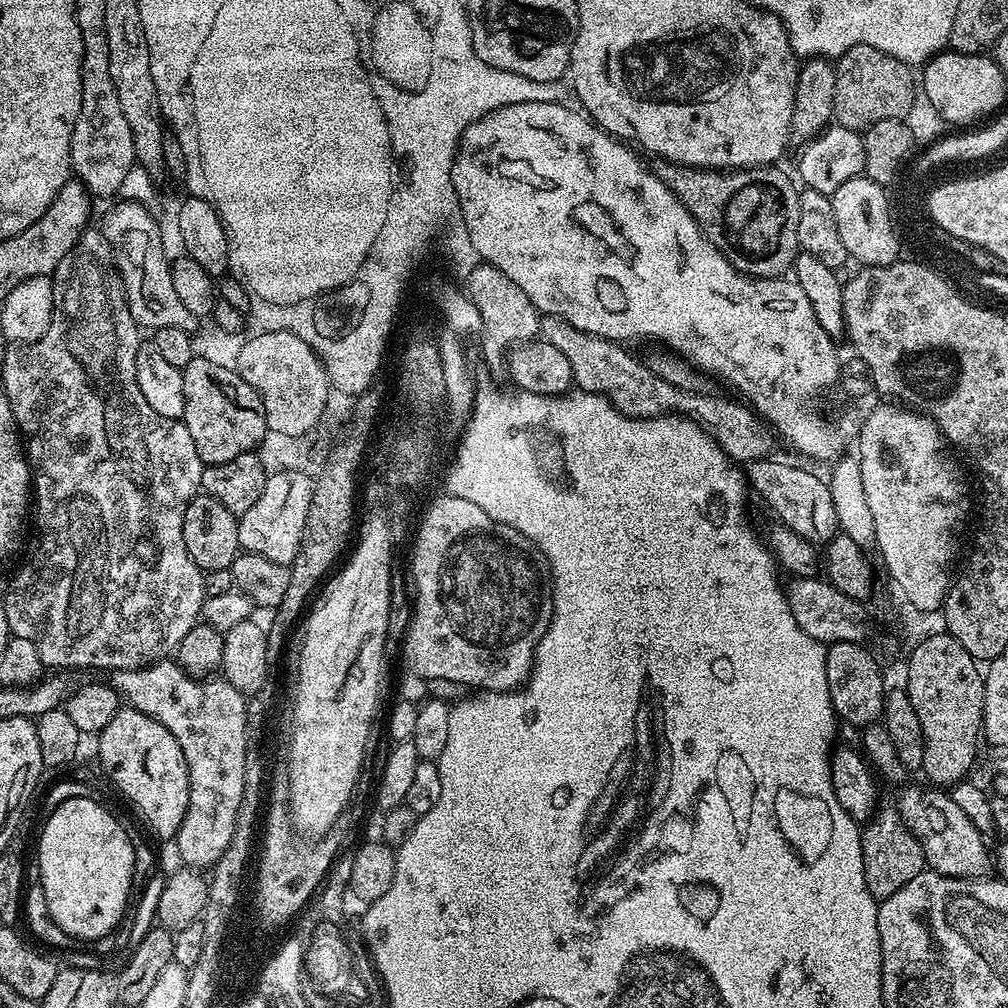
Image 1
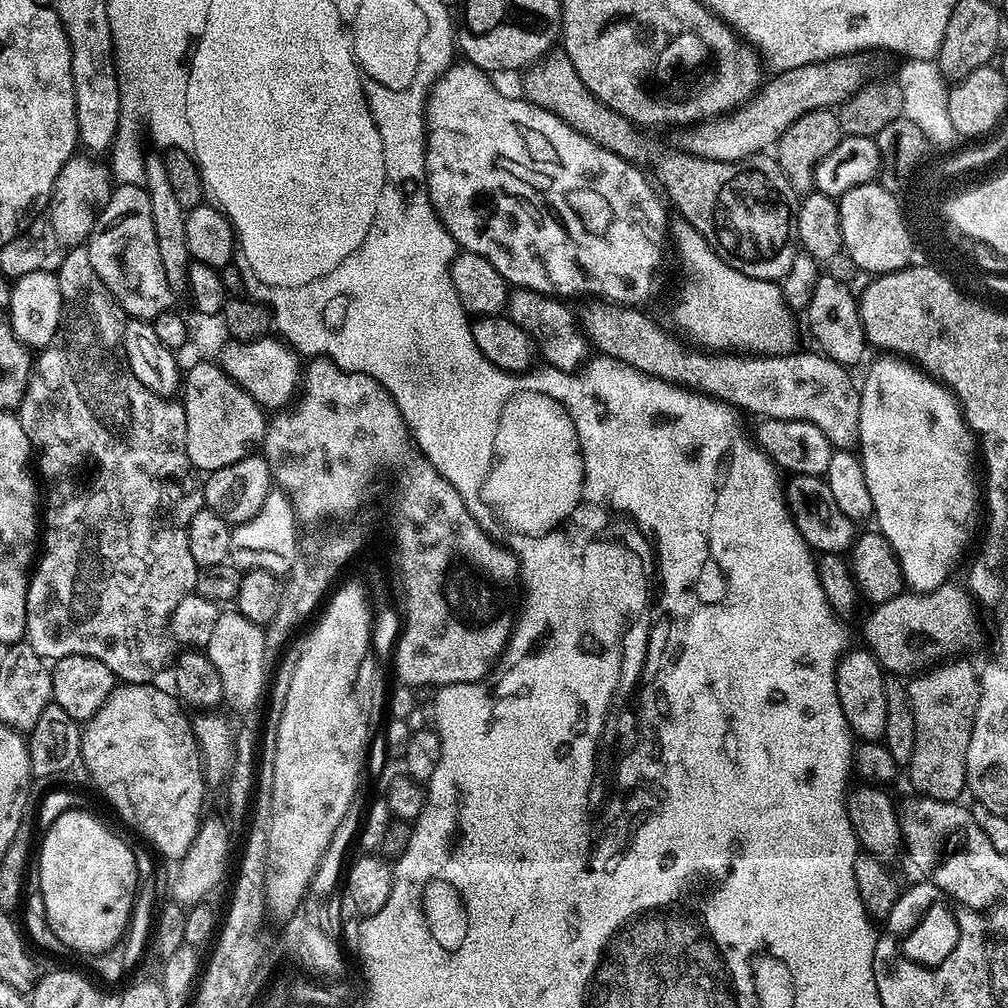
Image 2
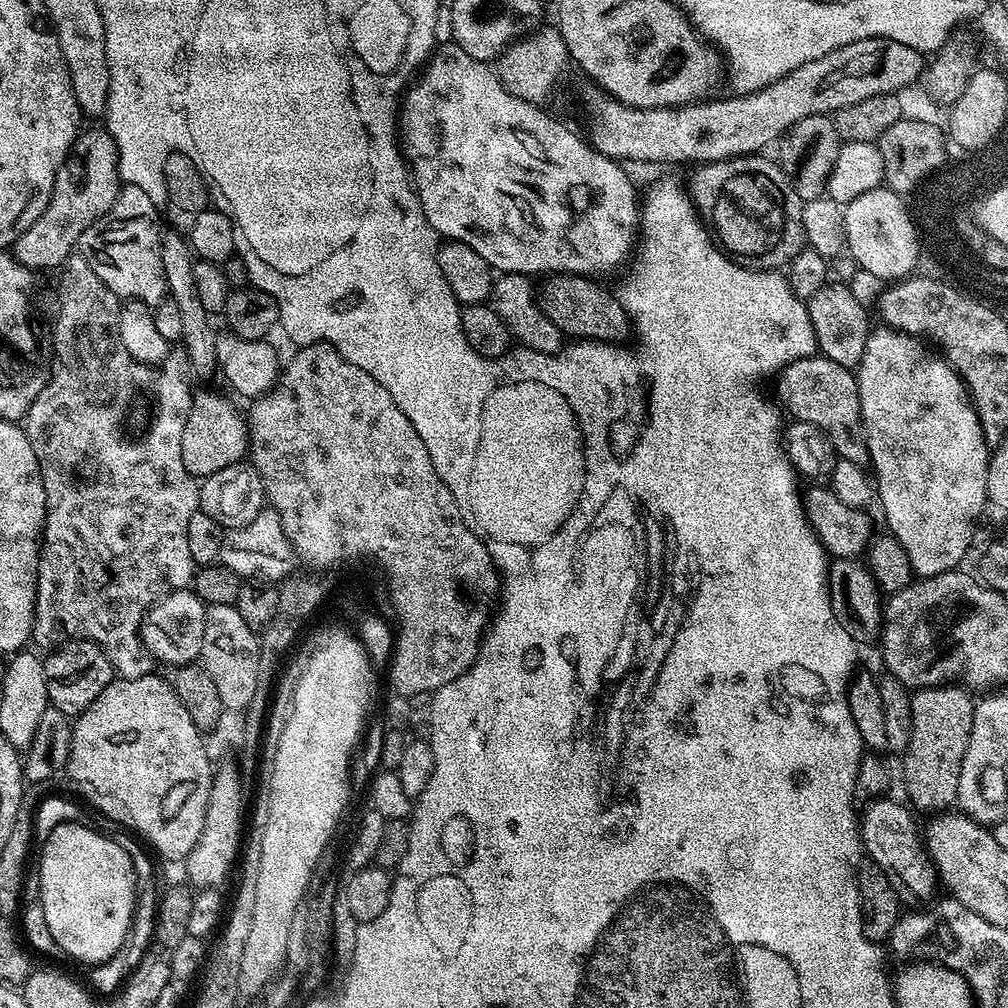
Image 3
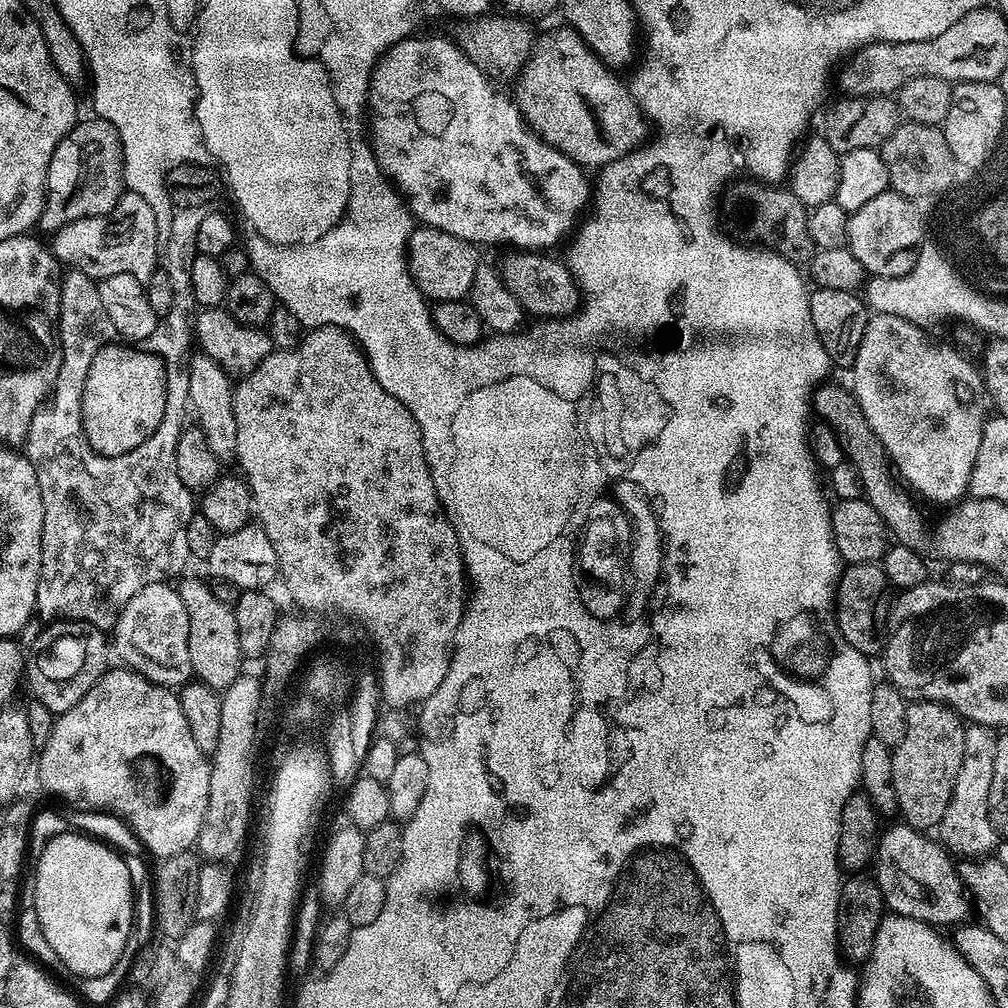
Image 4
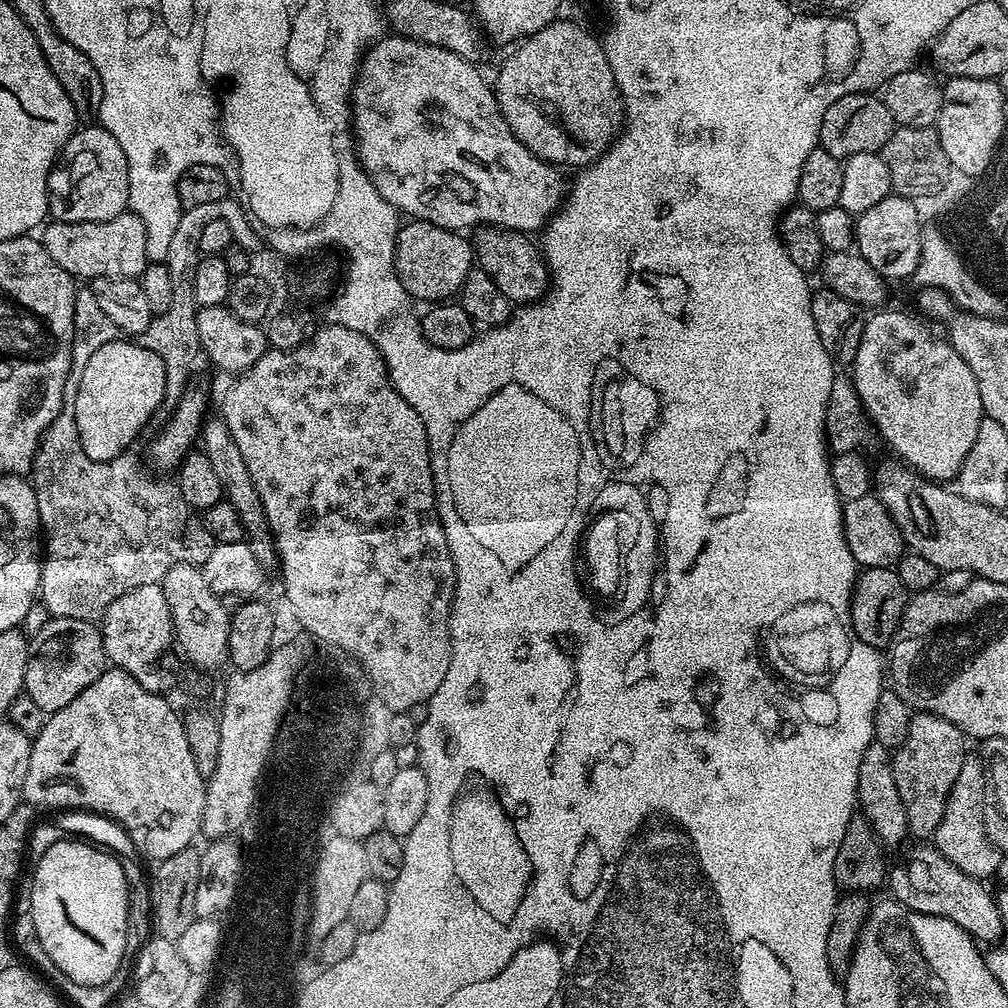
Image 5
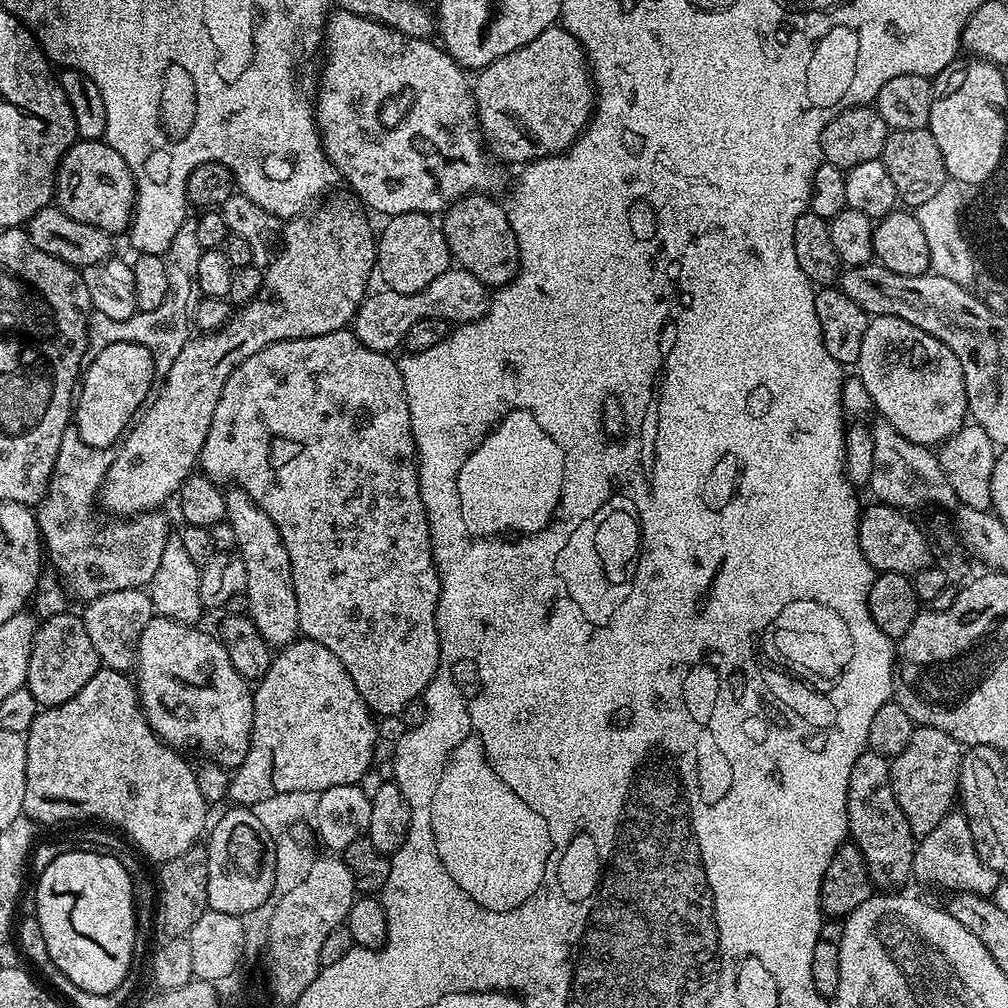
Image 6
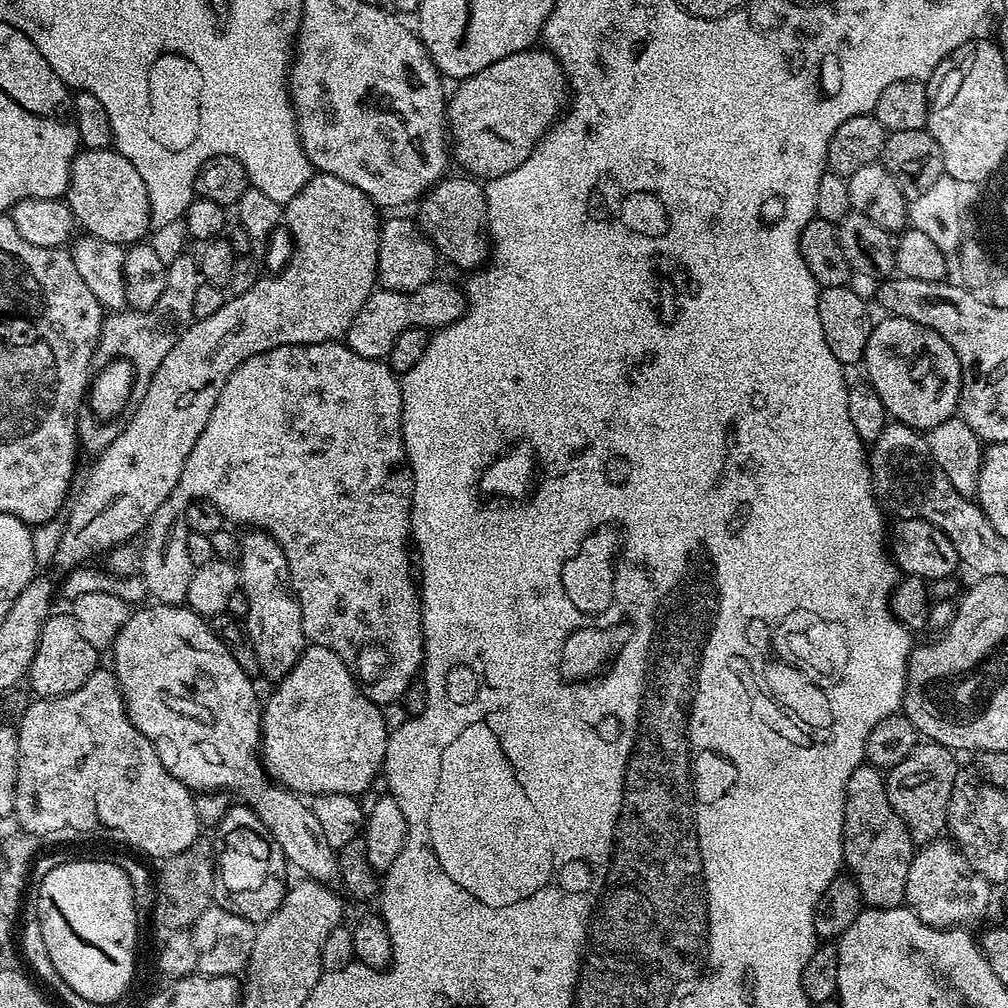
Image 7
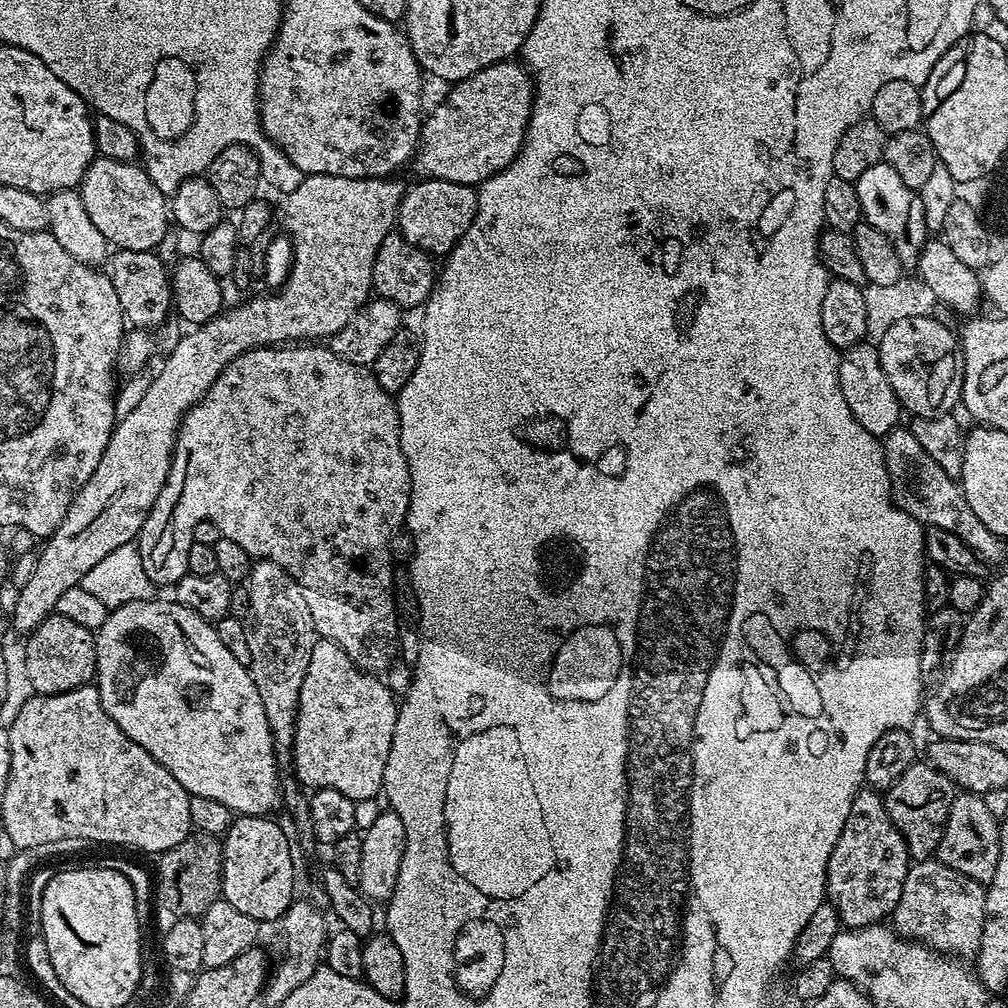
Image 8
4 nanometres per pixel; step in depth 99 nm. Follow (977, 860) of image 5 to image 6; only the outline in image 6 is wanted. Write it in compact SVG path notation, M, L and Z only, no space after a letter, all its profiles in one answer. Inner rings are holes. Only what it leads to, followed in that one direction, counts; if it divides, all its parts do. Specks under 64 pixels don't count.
M953 810L930 830L930 834L919 837L912 876L924 884L933 884L936 888L945 888L948 894L969 892L975 896L991 897L995 893L998 877L982 858L978 858L978 850L974 850L974 842L970 834L970 826L966 822L963 811Z

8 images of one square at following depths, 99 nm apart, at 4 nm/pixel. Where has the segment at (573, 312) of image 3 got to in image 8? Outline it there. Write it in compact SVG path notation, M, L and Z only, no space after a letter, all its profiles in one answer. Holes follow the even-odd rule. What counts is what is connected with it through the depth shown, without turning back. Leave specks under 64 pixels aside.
M420 178L415 181L413 188L409 187L404 196L400 199L398 209L398 231L414 246L418 246L429 254L447 254L453 246L470 230L476 213L477 189L470 184L459 184L458 182L446 182L445 180L433 180L431 178Z

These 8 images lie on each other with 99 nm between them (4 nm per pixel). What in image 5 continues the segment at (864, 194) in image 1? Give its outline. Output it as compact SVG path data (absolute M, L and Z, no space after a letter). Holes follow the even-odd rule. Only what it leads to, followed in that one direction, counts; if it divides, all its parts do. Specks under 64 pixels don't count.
M888 196L878 206L859 213L854 220L854 248L859 256L866 258L885 281L912 278L920 262L922 229L916 211L903 200L891 200Z

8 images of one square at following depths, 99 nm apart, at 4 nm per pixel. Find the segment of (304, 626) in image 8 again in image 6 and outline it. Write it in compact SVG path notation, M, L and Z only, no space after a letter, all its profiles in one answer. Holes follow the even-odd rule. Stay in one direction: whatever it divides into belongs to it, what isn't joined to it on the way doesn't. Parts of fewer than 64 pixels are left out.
M232 486L225 491L226 523L234 526L234 538L242 566L246 566L246 586L248 598L247 615L252 617L258 634L273 649L279 650L291 644L301 635L298 622L298 598L294 594L290 554L278 534L278 526L270 522L270 514L252 501L250 494Z

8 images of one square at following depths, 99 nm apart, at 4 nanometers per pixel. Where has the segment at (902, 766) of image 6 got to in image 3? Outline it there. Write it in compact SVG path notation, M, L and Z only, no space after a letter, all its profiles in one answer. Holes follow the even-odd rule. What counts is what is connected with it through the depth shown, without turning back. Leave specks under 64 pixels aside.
M956 682L918 688L912 692L912 733L908 749L902 753L902 760L907 803L913 809L921 808L927 814L936 814L955 805L958 774L970 742L970 726L974 722L975 709L973 693Z

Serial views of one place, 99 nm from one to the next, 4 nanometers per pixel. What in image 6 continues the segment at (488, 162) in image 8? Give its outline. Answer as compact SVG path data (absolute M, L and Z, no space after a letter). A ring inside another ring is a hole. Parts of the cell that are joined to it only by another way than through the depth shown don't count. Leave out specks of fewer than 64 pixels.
M553 26L542 30L542 34L538 34L538 38L534 38L534 42L526 42L526 46L522 46L518 50L514 50L510 54L506 54L502 58L498 58L494 63L486 65L479 69L480 76L471 85L472 97L476 99L476 123L480 130L483 143L486 145L489 153L497 152L504 160L509 160L512 164L523 166L534 160L541 160L544 156L554 156L557 152L566 152L580 137L581 132L588 126L588 121L594 111L594 84L590 79L590 69L586 59L586 53L579 40L575 40L571 34L562 26Z

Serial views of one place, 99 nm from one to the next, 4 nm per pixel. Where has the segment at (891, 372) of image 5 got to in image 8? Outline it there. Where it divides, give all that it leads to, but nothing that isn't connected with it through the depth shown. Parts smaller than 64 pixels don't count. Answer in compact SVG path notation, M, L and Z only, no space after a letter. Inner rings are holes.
M935 315L902 318L878 337L882 370L901 409L905 413L912 412L913 417L943 416L951 413L955 404L957 407L961 403L962 357L958 336L938 319Z

